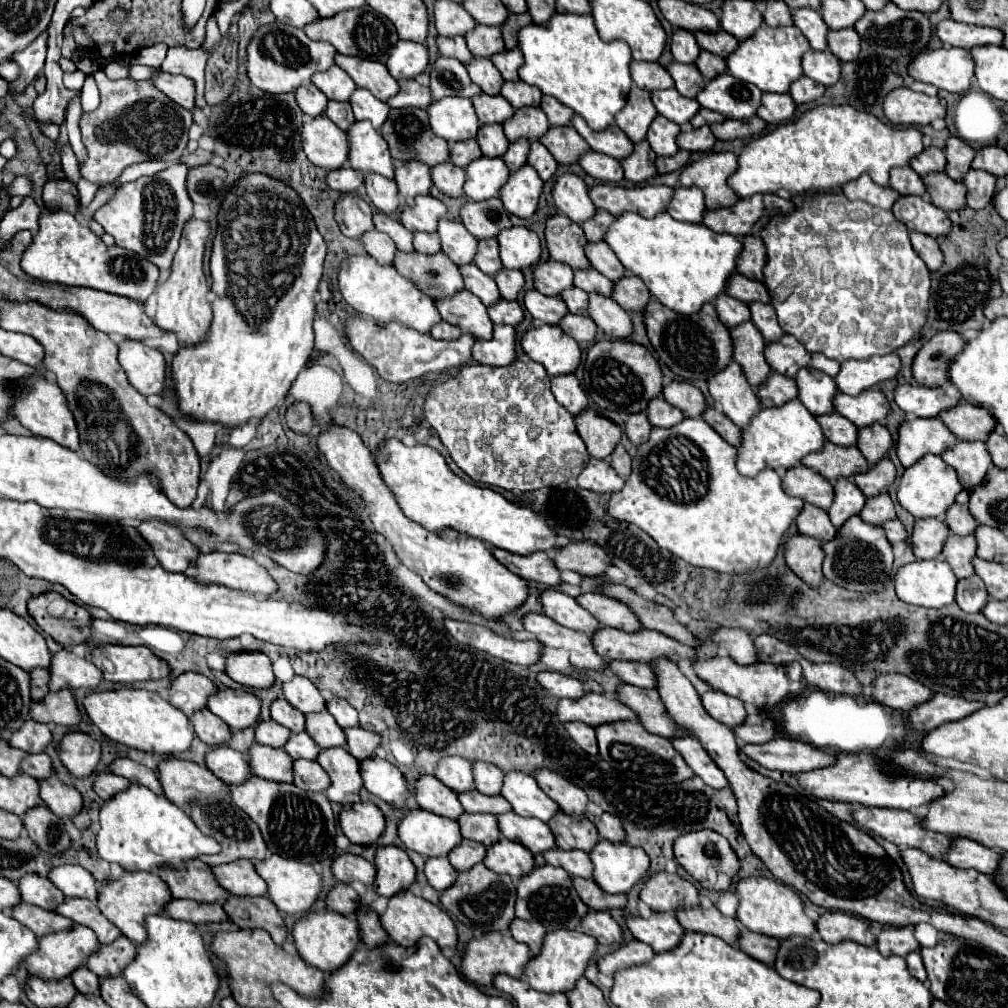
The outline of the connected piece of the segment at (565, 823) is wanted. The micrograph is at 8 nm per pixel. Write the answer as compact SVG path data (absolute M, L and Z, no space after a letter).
M558 810L548 820L548 826L554 832L556 846L562 850L578 848L582 852L590 852L590 848L594 848L594 844L598 842L596 826L588 818L578 820L578 816L570 816L570 814Z

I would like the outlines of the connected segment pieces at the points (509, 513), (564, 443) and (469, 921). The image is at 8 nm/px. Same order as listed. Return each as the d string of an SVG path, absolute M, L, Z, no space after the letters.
M386 440L386 450L388 460L378 460L380 474L398 498L402 512L426 530L440 534L450 528L464 536L478 538L492 548L502 548L520 556L560 548L556 528L548 526L542 514L526 506L516 506L490 488L480 488L462 480L448 468L438 450L426 444L404 446L400 440Z
M514 360L514 364L508 366L486 366L476 362L462 366L454 378L434 386L426 394L424 416L464 474L476 482L504 490L530 492L546 486L560 486L562 482L576 478L590 458L586 444L576 432L574 416L554 400L554 394L550 392L550 376L544 366L534 360Z
M476 864L466 872L458 872L456 882L440 892L440 902L448 914L458 918L468 926L474 936L480 936L488 930L508 930L514 920L514 902L516 902L516 884L506 874L496 874L484 864Z

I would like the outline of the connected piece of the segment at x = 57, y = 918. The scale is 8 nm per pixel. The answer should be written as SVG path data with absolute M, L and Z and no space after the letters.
M20 902L12 908L12 918L16 918L18 922L22 922L24 926L28 926L38 938L52 934L52 932L60 932L72 926L70 920L66 920L64 916L50 912L50 910L42 910L34 904L26 904Z

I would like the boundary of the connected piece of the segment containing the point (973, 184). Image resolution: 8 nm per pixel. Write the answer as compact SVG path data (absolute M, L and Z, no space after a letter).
M970 170L966 172L966 178L962 178L962 184L966 186L966 206L980 210L996 194L996 178L990 172L984 170Z

